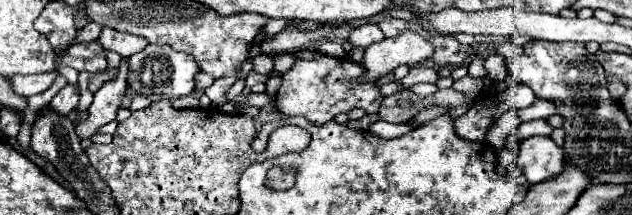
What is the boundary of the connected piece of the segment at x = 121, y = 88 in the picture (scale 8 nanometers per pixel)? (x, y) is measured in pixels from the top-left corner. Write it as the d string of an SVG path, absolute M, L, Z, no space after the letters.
M122 59L118 77L94 93L94 103L88 111L88 119L76 125L76 133L80 139L90 139L92 135L98 133L102 125L116 119L116 111L126 93L126 73L128 73L128 61Z

